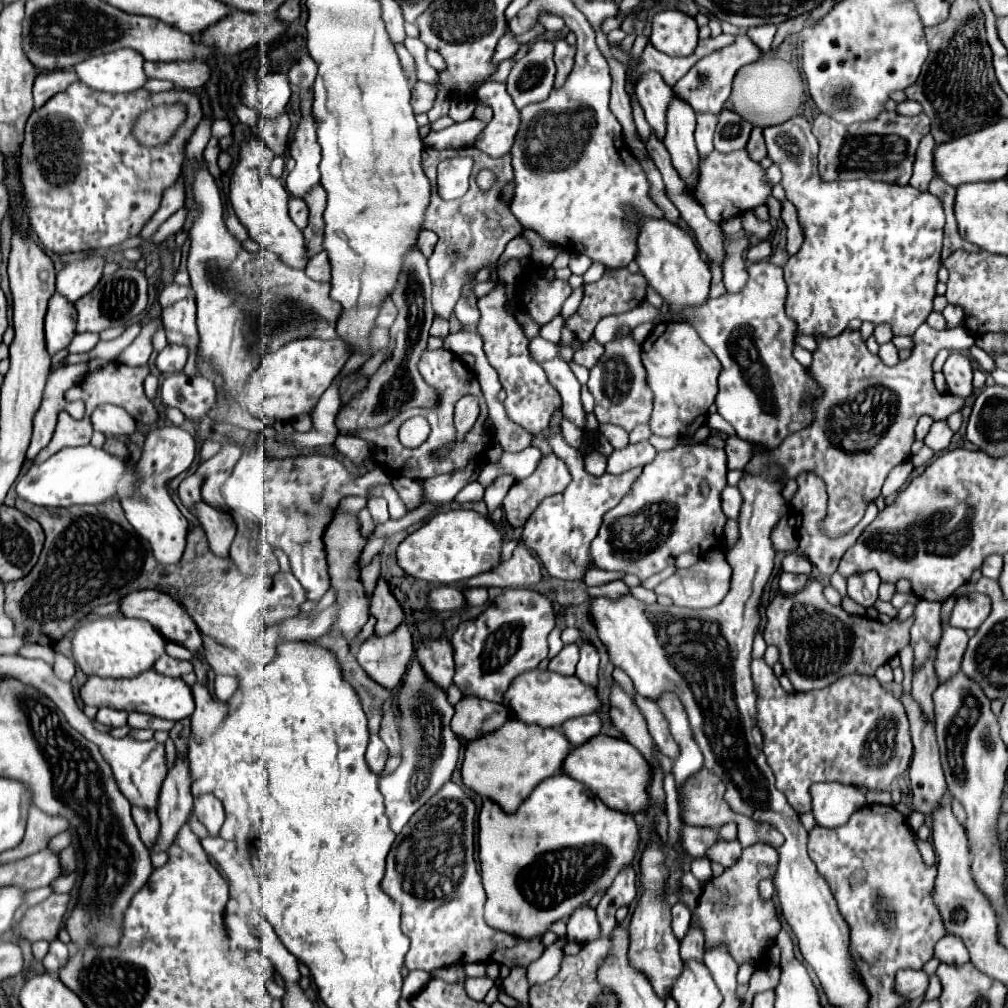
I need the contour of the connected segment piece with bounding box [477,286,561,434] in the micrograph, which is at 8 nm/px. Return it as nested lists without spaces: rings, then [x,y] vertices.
[[[495,288],[491,294],[479,298],[479,334],[483,338],[485,354],[491,366],[499,372],[499,382],[507,392],[503,402],[509,420],[519,424],[531,434],[539,434],[549,426],[549,418],[557,406],[561,406],[559,392],[549,384],[543,368],[531,358],[529,354],[529,338],[525,338],[519,322],[515,320],[513,312],[505,308],[505,292],[503,288]]]

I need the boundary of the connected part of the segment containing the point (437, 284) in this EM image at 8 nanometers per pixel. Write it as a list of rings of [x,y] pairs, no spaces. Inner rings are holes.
[[[475,146],[463,148],[463,150],[431,150],[425,148],[423,150],[423,170],[427,174],[427,178],[431,180],[431,204],[427,208],[425,214],[425,222],[423,228],[433,230],[439,236],[439,242],[435,246],[433,256],[429,258],[429,272],[431,272],[431,280],[433,280],[433,312],[435,316],[449,320],[455,308],[455,302],[461,294],[461,286],[463,286],[463,274],[467,270],[471,270],[473,274],[485,266],[495,266],[497,258],[503,254],[505,246],[509,240],[521,236],[523,228],[519,226],[517,218],[511,214],[509,206],[503,204],[499,200],[499,192],[503,188],[503,182],[513,180],[513,168],[511,168],[511,154],[505,154],[503,158],[491,158],[489,154],[483,154],[481,150],[475,150]],[[449,156],[471,156],[475,166],[473,166],[473,174],[471,174],[471,188],[469,192],[459,198],[459,200],[451,200],[445,202],[439,194],[437,194],[437,164]],[[481,170],[491,170],[495,174],[495,182],[489,190],[481,190],[475,182],[477,174]]]

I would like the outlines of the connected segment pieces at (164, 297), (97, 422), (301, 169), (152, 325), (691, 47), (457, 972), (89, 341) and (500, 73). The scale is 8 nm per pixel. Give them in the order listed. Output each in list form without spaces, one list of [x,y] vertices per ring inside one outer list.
[[[173,282],[173,284],[169,284],[169,286],[161,292],[161,296],[159,296],[159,304],[161,304],[163,308],[165,308],[165,306],[171,306],[171,304],[175,304],[175,302],[187,298],[189,292],[191,292],[189,286],[179,286],[179,284]]]
[[[115,404],[97,406],[91,414],[91,424],[105,436],[123,436],[135,430],[135,420],[131,418],[131,414],[127,414],[123,408]]]
[[[301,118],[289,144],[289,152],[295,158],[295,170],[287,176],[287,190],[295,198],[305,198],[313,186],[319,184],[321,150],[315,136],[315,118]]]
[[[155,318],[151,322],[147,322],[141,330],[141,334],[133,340],[133,344],[129,344],[121,354],[119,354],[119,362],[129,364],[129,366],[143,366],[149,362],[149,356],[153,352],[153,334],[163,326],[161,318]]]
[[[665,10],[653,18],[651,44],[667,56],[691,56],[697,46],[697,34],[695,18],[679,10]]]
[[[449,966],[449,968],[441,968],[441,970],[435,970],[431,972],[433,978],[443,978],[447,982],[455,982],[457,978],[463,978],[463,968],[461,966]]]
[[[83,332],[83,334],[77,334],[71,342],[71,346],[67,348],[71,354],[75,352],[89,352],[95,344],[97,344],[99,336],[97,334],[91,334],[91,332]]]
[[[509,58],[509,60],[505,60],[505,62],[501,62],[499,66],[497,66],[497,70],[495,70],[495,74],[489,78],[489,80],[497,80],[497,82],[505,82],[507,80],[507,76],[509,76],[509,70],[513,68],[513,60]]]

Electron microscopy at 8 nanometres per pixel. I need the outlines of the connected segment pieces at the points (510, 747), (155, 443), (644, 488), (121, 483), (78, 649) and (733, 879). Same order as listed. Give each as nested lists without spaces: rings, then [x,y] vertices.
[[[521,720],[505,722],[499,730],[471,740],[463,760],[463,782],[481,796],[495,800],[503,810],[515,812],[523,800],[545,778],[563,770],[563,762],[571,752],[571,742],[557,728],[541,728]]]
[[[165,426],[165,430],[149,430],[143,444],[141,460],[137,462],[137,490],[131,498],[121,502],[127,522],[151,544],[151,550],[157,562],[179,562],[185,550],[185,536],[187,536],[187,520],[171,500],[167,492],[167,484],[177,474],[185,472],[197,454],[195,438],[177,426]]]
[[[695,444],[695,446],[675,446],[665,452],[657,452],[655,460],[649,462],[641,476],[635,480],[635,486],[629,490],[627,498],[623,498],[615,508],[611,508],[603,516],[601,530],[597,538],[591,542],[591,560],[601,570],[627,572],[635,574],[641,582],[659,574],[669,564],[675,564],[675,558],[681,552],[707,554],[715,546],[721,546],[727,516],[721,510],[719,494],[723,486],[727,486],[727,456],[723,450]]]
[[[91,444],[81,448],[63,448],[41,464],[33,464],[19,480],[17,494],[37,506],[47,508],[69,508],[75,504],[101,504],[111,496],[129,496],[135,488],[135,466],[129,468],[123,460],[111,456],[103,448]]]
[[[103,616],[85,620],[73,632],[71,652],[75,664],[87,676],[127,678],[153,668],[153,662],[165,654],[165,644],[167,640],[145,620],[133,620],[127,616]]]
[[[753,844],[745,848],[737,864],[727,868],[721,876],[705,882],[699,902],[691,910],[691,924],[703,930],[705,946],[727,946],[727,952],[739,966],[763,966],[767,962],[767,952],[775,946],[775,938],[781,930],[777,908],[771,900],[763,900],[759,896],[759,882],[771,878],[777,860],[777,850],[767,844]]]

